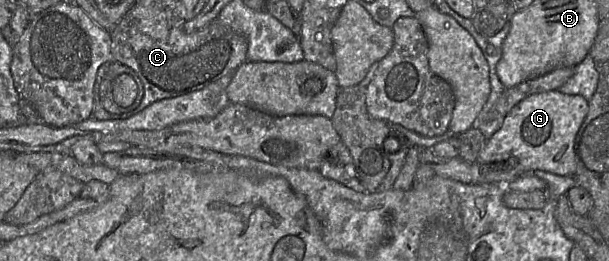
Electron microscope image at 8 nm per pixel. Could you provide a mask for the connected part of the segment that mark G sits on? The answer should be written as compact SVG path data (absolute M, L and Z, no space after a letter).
M558 90L531 95L504 116L502 126L486 140L476 162L480 167L490 169L500 169L503 165L504 172L535 172L540 169L574 177L575 138L588 110L589 101L580 95Z

